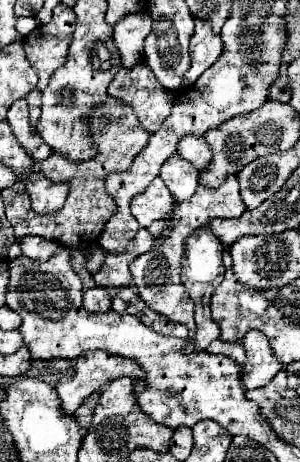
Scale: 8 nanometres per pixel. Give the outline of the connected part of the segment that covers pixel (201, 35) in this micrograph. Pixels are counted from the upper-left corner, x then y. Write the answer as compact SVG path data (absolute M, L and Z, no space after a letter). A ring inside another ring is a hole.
M195 20L195 34L191 38L191 68L185 74L185 84L183 88L191 88L195 80L219 58L223 52L223 42L221 36L213 34L211 26L207 20Z

